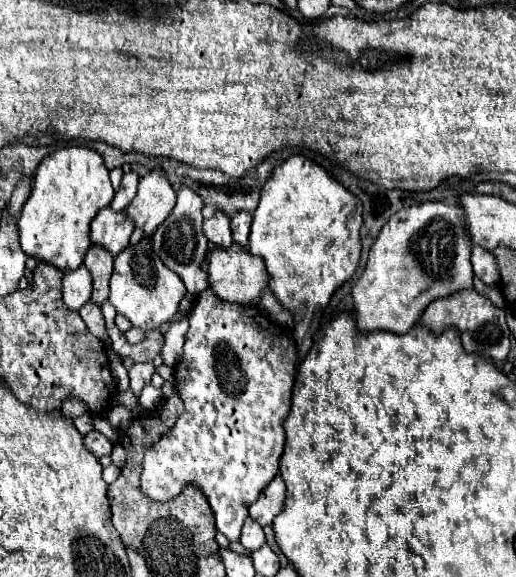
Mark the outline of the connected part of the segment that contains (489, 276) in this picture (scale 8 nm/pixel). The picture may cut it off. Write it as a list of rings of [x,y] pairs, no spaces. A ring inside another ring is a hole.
[[[474,246],[472,248],[472,266],[474,266],[474,274],[486,286],[494,286],[500,282],[500,270],[498,270],[496,258],[490,250],[482,250],[482,246]]]

